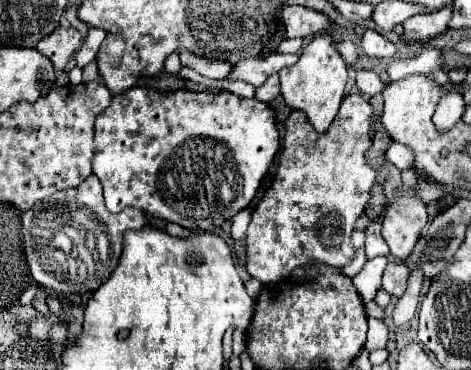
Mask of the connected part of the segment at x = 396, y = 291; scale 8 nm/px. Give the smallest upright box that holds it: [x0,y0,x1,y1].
[382,263,408,297]

